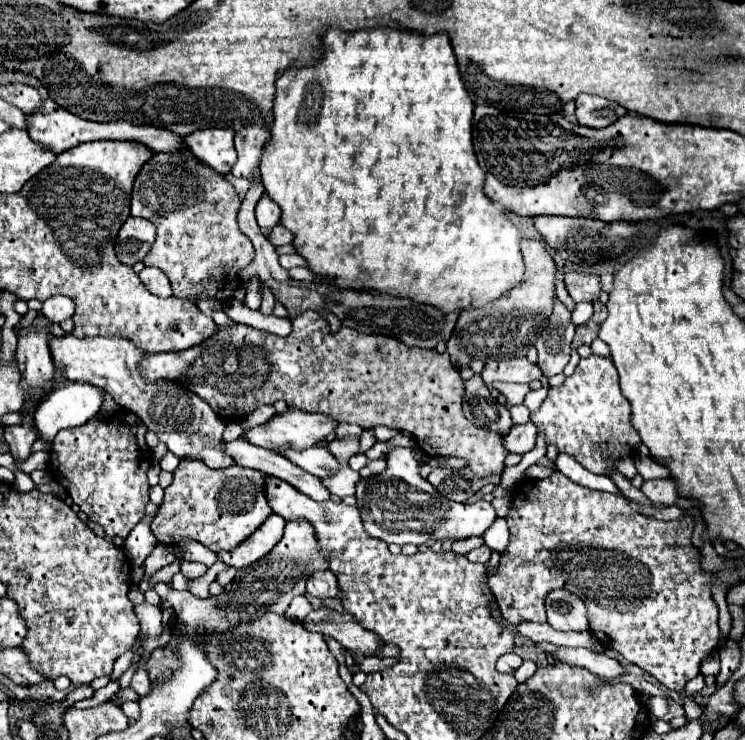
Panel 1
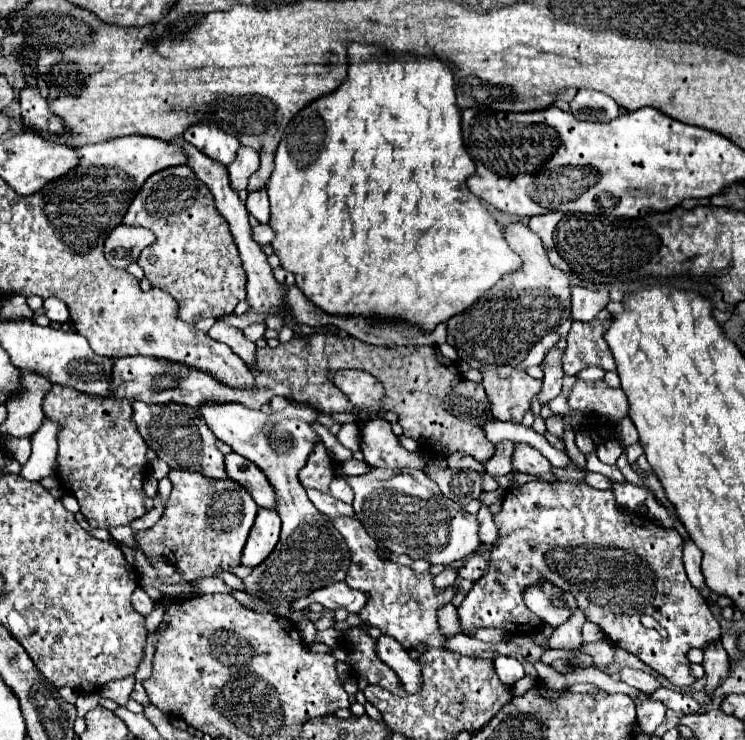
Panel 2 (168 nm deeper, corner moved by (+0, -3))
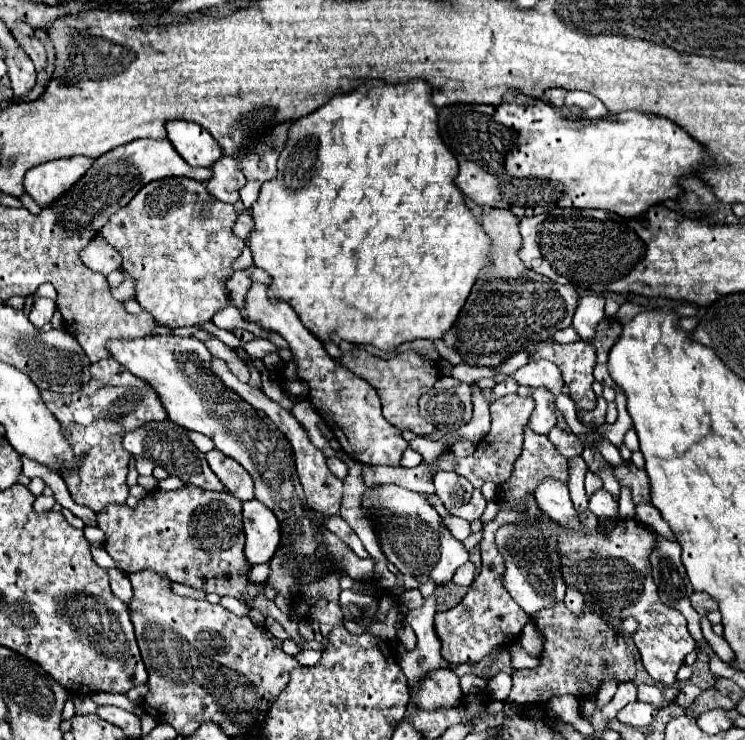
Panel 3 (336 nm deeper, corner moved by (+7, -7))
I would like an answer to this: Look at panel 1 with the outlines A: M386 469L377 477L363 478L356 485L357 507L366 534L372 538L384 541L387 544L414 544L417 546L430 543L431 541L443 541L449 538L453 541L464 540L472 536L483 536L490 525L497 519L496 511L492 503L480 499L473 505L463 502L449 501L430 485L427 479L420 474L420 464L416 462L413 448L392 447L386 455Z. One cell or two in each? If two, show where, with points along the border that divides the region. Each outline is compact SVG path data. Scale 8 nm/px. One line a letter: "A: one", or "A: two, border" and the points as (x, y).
A: one

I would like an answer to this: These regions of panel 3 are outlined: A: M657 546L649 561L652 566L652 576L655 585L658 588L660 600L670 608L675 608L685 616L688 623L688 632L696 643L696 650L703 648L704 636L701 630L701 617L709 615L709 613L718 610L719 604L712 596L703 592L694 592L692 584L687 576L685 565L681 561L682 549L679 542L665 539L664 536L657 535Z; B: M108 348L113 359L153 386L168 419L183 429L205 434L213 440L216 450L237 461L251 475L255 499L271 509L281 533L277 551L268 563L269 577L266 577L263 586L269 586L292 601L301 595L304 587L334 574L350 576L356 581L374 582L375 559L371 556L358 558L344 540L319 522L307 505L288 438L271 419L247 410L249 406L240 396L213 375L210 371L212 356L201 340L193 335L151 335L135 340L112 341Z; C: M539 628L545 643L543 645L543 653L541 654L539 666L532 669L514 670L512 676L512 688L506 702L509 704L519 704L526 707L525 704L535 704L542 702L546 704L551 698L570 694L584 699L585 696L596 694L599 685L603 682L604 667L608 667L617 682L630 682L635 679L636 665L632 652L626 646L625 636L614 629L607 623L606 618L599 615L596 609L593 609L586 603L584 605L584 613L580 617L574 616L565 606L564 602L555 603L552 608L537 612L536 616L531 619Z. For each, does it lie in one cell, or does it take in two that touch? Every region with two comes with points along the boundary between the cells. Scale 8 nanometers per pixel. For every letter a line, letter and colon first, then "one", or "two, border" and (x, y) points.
A: two, border (694, 592), (690, 596), (691, 604), (702, 616)
B: one
C: one

